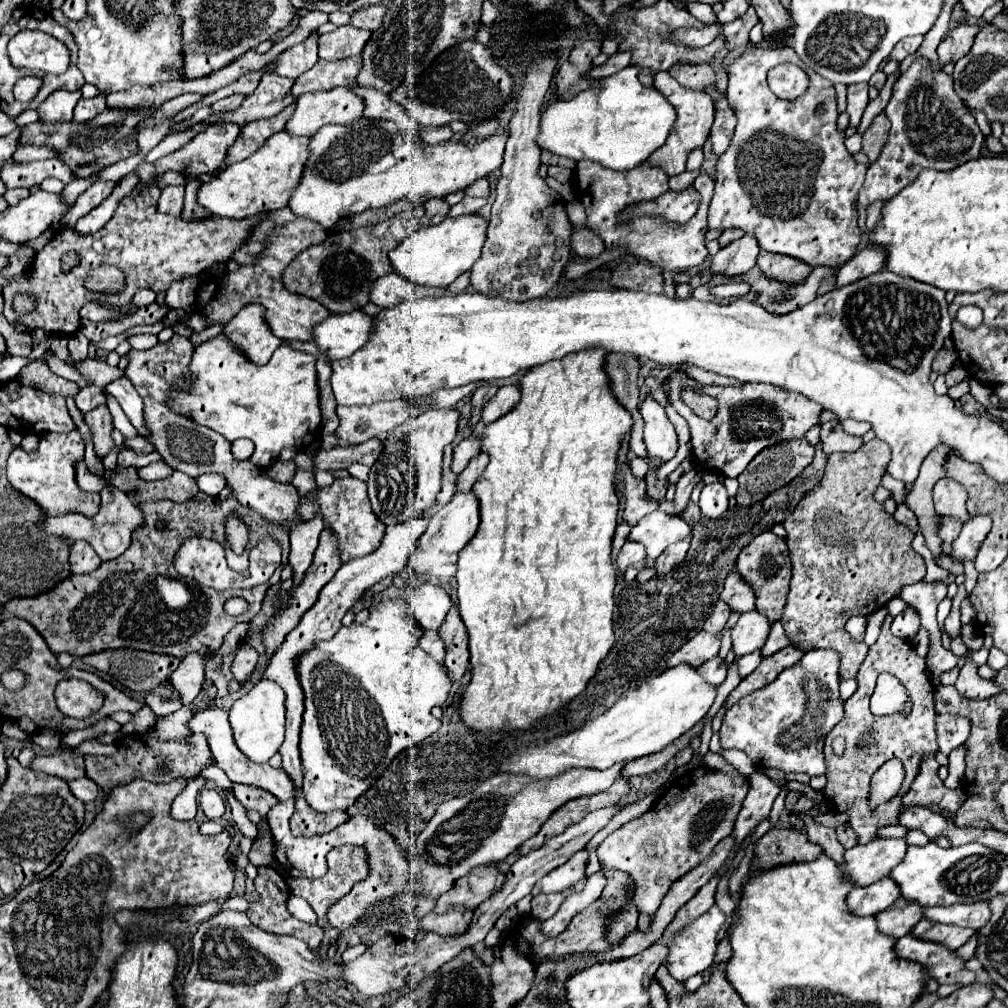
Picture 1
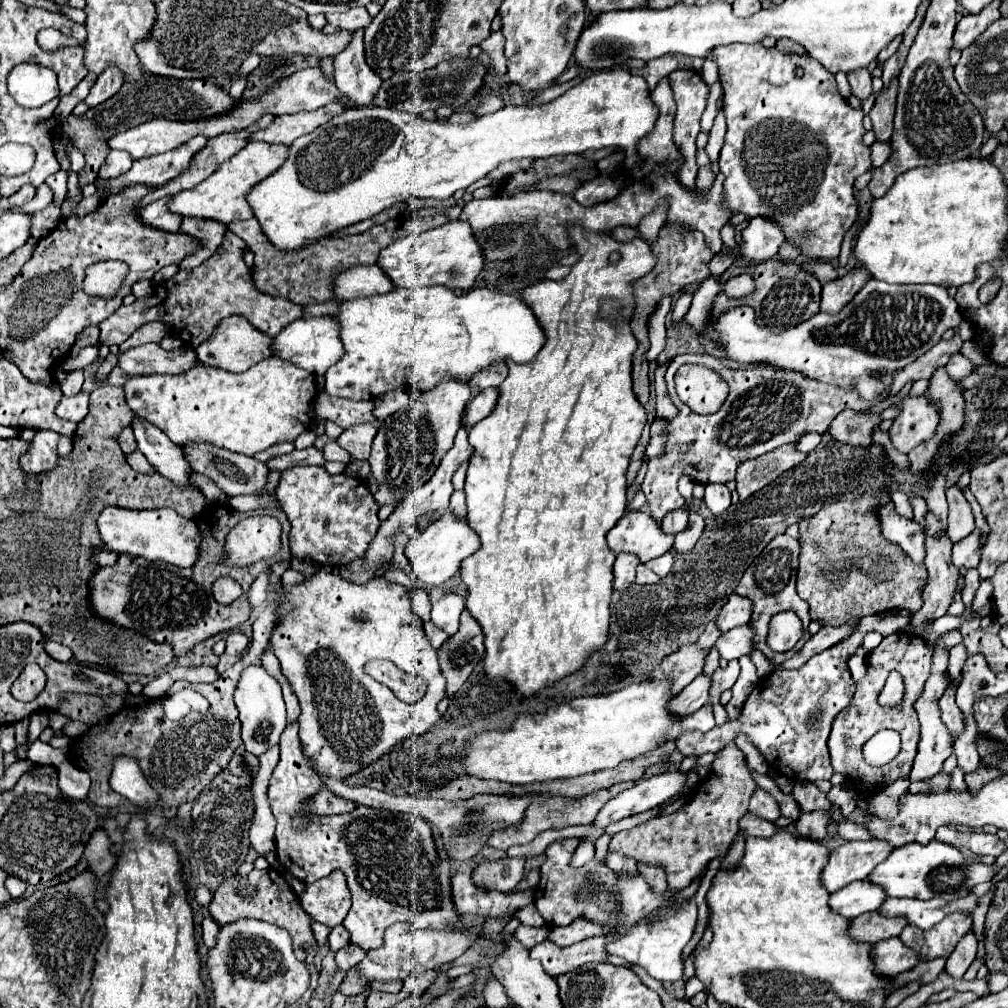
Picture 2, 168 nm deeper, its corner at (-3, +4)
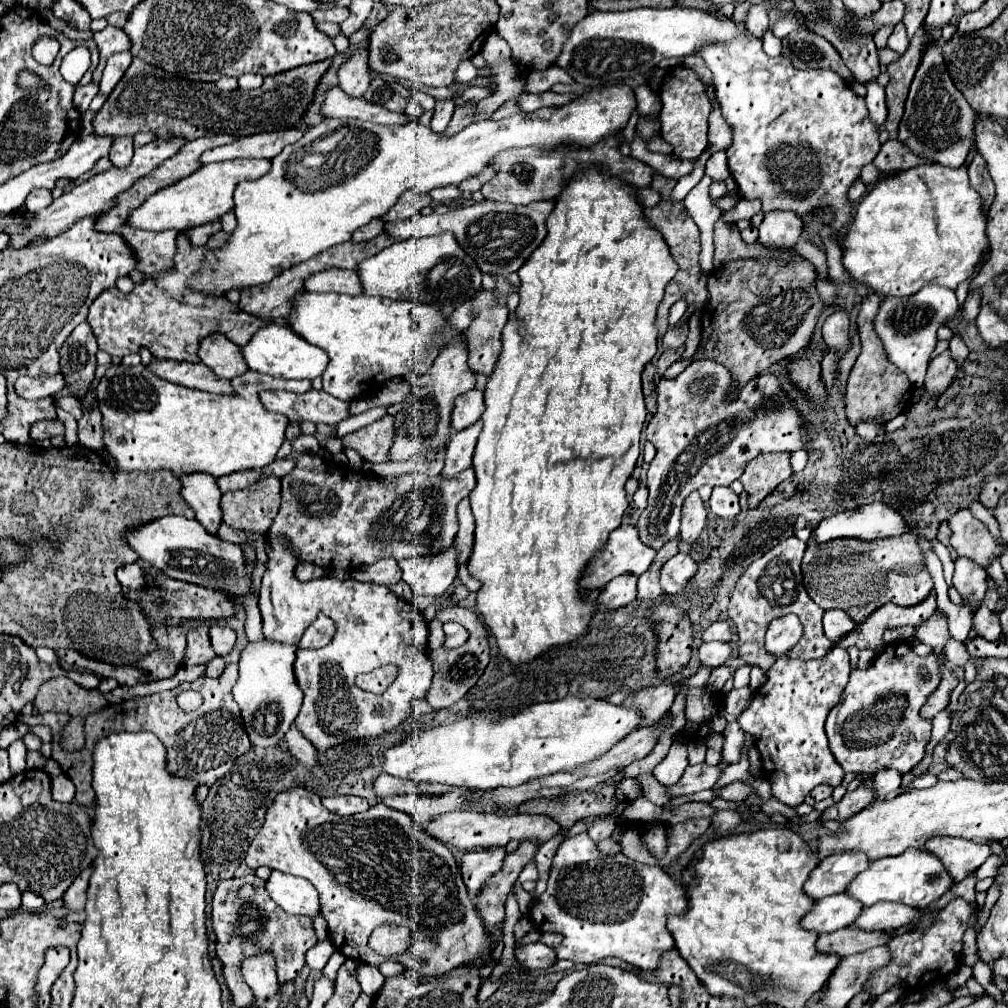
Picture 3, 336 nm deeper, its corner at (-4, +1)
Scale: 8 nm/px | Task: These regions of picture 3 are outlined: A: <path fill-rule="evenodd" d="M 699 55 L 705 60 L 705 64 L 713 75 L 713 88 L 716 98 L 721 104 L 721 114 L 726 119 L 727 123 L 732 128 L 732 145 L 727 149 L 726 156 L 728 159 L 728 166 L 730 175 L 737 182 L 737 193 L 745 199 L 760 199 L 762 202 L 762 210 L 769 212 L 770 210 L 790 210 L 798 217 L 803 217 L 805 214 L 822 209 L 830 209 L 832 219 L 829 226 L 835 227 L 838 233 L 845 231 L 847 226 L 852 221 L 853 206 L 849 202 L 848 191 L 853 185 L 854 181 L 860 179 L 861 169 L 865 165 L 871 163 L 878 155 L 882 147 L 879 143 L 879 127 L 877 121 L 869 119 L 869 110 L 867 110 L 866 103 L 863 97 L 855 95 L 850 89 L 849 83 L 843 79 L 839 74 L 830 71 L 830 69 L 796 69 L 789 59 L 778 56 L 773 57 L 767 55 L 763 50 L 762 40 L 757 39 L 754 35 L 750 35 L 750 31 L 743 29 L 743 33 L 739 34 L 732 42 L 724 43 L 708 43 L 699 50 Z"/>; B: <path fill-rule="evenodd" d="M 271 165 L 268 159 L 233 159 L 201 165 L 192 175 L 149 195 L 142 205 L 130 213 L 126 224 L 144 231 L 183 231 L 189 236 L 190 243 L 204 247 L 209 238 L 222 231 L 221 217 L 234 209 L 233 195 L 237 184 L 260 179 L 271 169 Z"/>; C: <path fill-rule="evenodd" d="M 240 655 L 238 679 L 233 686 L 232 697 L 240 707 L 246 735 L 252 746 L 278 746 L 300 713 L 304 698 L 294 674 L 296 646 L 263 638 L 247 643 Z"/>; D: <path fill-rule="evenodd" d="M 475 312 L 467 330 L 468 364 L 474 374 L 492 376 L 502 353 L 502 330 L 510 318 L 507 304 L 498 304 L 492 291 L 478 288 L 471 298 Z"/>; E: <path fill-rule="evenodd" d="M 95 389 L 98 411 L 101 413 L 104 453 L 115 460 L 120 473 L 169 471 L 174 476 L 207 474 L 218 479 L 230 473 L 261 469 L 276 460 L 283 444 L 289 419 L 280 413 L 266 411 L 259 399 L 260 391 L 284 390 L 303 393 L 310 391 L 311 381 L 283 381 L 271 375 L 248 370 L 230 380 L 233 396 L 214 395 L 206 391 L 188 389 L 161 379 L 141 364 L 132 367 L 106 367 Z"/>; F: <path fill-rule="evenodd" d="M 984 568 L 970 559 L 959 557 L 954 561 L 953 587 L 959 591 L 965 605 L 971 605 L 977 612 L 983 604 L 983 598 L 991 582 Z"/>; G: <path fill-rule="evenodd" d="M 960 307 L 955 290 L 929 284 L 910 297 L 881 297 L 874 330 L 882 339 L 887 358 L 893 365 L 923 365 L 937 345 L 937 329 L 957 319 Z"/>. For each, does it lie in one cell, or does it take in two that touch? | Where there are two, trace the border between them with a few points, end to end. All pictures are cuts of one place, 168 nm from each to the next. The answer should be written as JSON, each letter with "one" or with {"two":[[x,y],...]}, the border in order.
{"A":"one","B":{"two":[[219,220],[214,219],[204,222],[185,231]]},"C":"one","D":"one","E":"one","F":"one","G":"one"}

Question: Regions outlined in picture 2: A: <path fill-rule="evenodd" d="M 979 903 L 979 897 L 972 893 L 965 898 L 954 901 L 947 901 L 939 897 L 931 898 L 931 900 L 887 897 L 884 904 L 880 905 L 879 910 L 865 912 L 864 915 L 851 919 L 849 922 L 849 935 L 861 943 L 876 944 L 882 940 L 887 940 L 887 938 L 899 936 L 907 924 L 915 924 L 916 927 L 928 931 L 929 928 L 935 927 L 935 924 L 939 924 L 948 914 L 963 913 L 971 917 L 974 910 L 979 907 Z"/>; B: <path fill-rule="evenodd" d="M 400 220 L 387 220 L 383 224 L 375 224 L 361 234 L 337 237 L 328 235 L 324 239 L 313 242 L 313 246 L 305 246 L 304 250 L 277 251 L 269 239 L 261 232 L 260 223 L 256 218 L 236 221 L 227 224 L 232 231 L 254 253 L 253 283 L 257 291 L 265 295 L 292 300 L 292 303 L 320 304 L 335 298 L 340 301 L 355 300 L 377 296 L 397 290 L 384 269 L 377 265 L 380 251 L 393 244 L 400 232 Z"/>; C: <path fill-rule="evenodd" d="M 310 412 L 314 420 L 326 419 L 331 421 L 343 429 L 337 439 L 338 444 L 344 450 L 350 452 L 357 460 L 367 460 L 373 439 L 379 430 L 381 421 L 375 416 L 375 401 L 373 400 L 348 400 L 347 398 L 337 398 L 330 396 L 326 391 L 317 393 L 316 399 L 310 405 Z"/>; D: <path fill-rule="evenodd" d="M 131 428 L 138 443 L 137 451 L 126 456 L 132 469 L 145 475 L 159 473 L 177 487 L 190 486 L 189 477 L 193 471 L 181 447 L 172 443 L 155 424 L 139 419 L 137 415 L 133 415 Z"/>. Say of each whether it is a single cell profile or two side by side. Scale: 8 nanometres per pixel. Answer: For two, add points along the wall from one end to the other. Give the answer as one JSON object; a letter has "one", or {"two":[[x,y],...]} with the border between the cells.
{"A":{"two":[[877,911],[889,916],[902,915],[909,923]]},"B":{"two":[[376,265],[355,265],[342,271],[333,281],[335,297]]},"C":{"two":[[378,420],[355,424],[343,430]]},"D":{"two":[[137,450],[146,458],[156,472]]}}

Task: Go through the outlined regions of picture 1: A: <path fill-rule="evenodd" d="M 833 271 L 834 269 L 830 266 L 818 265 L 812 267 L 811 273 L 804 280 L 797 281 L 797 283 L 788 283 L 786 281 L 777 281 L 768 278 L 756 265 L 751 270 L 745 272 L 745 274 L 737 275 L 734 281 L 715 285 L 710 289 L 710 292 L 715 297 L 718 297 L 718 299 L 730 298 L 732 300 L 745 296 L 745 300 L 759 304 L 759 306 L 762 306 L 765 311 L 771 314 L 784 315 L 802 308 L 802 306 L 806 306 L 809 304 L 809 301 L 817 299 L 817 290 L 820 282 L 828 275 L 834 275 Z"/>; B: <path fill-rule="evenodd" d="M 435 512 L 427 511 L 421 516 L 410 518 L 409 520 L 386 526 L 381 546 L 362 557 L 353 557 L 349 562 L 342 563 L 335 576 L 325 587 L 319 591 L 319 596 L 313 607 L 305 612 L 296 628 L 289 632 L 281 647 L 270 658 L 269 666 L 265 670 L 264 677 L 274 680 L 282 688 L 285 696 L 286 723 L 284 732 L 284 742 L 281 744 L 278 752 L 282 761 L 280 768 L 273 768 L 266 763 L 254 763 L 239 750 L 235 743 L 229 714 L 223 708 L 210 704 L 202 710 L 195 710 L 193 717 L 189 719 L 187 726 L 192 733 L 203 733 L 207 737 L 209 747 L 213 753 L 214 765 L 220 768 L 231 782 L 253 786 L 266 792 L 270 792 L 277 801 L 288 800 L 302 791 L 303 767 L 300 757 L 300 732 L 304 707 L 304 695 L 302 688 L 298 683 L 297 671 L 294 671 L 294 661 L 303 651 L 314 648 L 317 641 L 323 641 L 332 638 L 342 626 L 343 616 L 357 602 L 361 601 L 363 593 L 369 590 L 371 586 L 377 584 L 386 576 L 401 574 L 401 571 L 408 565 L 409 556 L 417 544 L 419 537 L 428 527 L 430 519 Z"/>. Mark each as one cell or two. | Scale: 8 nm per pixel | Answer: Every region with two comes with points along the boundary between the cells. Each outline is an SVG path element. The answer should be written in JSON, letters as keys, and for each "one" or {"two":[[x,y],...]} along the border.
{"A":{"two":[[735,280],[741,279],[750,285],[750,289],[745,295]]},"B":{"two":[[280,766],[292,782],[295,793]]}}

